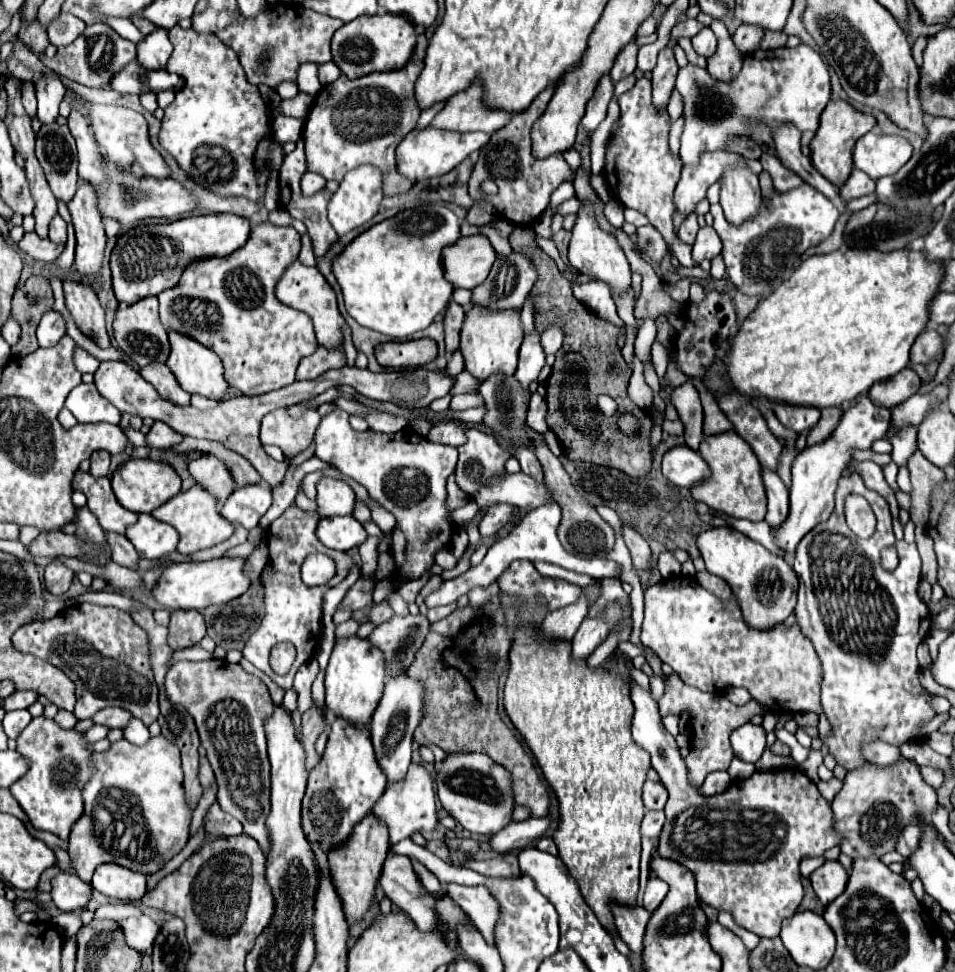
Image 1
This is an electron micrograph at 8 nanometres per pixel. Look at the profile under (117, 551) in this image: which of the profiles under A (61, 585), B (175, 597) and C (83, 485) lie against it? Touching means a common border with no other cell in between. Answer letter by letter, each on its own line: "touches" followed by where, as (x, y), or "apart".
A: apart
B: apart
C: touches (115, 532)

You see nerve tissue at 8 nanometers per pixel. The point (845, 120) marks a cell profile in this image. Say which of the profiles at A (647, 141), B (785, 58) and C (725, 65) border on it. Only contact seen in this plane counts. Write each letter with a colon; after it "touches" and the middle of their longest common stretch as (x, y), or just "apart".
A: apart
B: touches (820, 115)
C: apart

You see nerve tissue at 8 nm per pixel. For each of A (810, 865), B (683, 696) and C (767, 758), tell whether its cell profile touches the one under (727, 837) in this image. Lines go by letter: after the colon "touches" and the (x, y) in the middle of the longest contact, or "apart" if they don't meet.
A: touches (802, 859)
B: touches (687, 775)
C: touches (776, 768)

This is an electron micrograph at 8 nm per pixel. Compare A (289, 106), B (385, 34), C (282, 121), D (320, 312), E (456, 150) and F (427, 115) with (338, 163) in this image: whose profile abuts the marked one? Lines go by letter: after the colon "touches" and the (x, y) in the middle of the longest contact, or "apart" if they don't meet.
A: touches (310, 109)
B: touches (377, 71)
C: touches (302, 129)
D: apart
E: touches (396, 159)
F: touches (417, 119)

